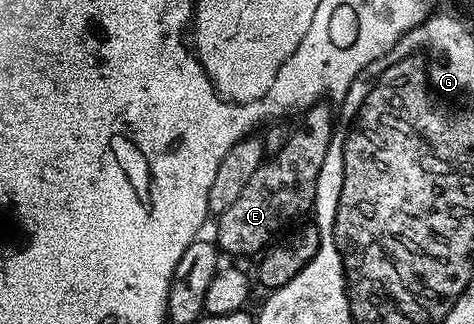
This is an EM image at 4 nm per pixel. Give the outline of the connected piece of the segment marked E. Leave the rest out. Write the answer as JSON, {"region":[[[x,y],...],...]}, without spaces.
{"region":[[[320,101],[307,108],[299,132],[272,159],[270,156],[259,166],[249,185],[245,185],[241,197],[237,197],[237,201],[233,201],[233,205],[218,216],[217,246],[220,252],[227,254],[228,251],[231,257],[258,256],[280,232],[302,220],[302,215],[314,208],[317,177],[321,173],[321,165],[325,165],[333,134],[333,111],[327,105]]]}

